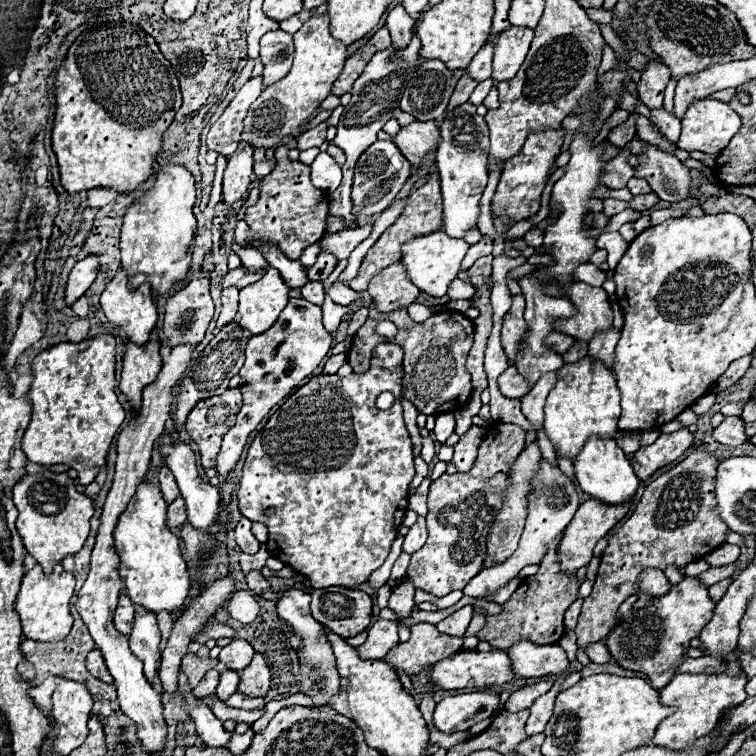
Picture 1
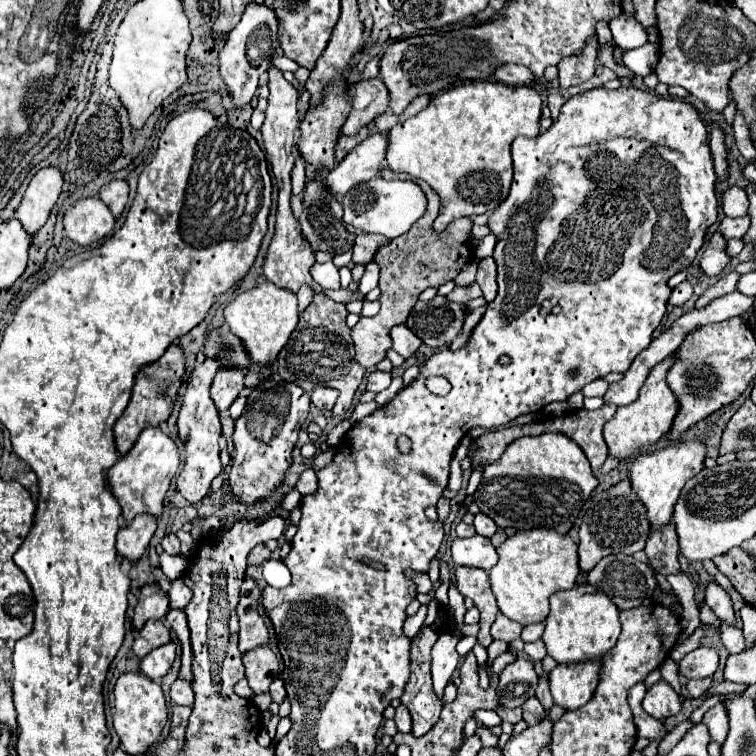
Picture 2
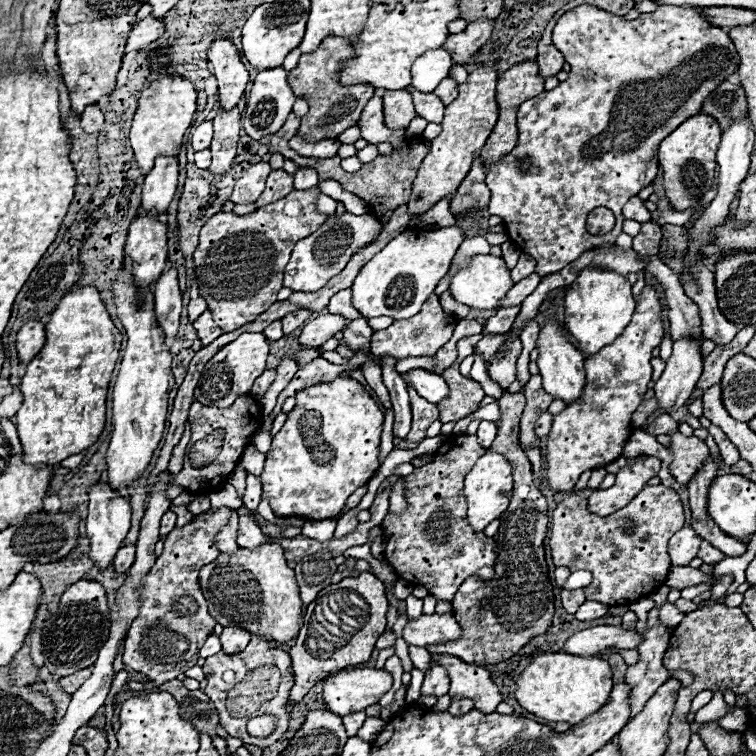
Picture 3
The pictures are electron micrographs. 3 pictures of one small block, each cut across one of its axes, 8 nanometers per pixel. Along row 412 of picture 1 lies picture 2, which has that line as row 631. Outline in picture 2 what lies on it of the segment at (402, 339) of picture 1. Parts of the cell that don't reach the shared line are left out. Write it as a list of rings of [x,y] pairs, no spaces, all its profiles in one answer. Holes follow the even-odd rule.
[[[428,626],[412,640],[410,648],[412,674],[400,700],[412,714],[412,734],[416,738],[424,736],[424,732],[430,732],[442,710],[442,704],[434,694],[430,676],[430,650],[436,642],[436,636],[440,634],[440,628],[442,626]]]

